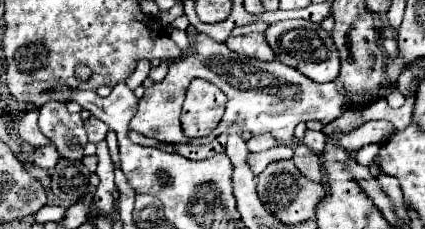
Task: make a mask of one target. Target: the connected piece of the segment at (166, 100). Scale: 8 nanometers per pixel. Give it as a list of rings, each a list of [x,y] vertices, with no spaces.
[[[197,34],[193,50],[185,58],[169,64],[169,72],[163,82],[145,88],[145,94],[139,100],[139,110],[133,116],[129,128],[147,138],[155,138],[167,144],[199,142],[197,138],[187,138],[179,122],[185,90],[193,78],[205,78],[217,84],[227,94],[227,112],[219,126],[207,138],[203,138],[205,142],[225,132],[231,122],[241,122],[253,136],[269,132],[277,140],[289,144],[293,142],[293,130],[299,122],[319,120],[321,124],[329,124],[345,112],[345,106],[341,104],[341,94],[337,92],[333,82],[313,82],[295,68],[281,64],[279,60],[265,64],[253,58],[239,56],[231,52],[223,42],[215,42],[205,34]]]

